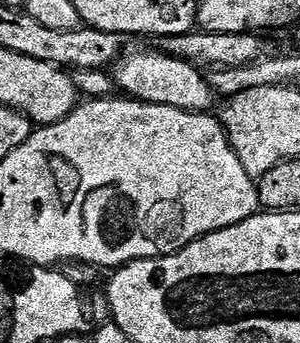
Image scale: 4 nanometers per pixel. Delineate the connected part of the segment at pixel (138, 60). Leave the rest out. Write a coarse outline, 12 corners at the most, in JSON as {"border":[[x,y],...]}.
{"border":[[127,50],[114,82],[140,103],[206,113],[203,72],[162,51]]}

